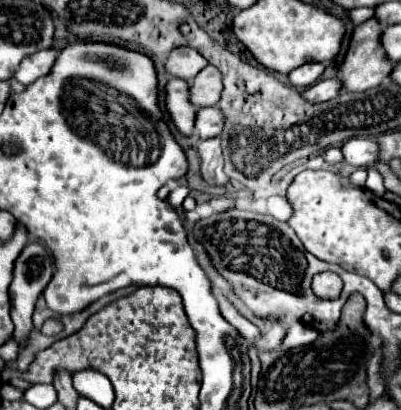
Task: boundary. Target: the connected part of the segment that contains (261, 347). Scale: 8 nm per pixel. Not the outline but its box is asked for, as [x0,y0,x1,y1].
[252,321,284,351]

